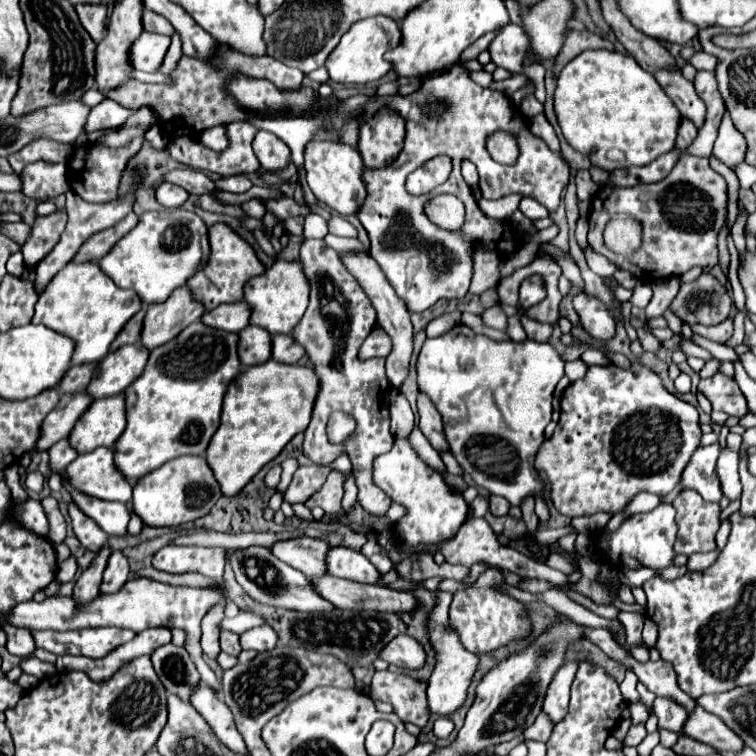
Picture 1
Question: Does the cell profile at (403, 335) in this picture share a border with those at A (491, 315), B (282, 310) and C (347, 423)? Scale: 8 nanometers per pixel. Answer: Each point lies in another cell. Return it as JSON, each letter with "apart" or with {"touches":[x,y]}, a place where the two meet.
{"A":"apart","B":"apart","C":"apart"}

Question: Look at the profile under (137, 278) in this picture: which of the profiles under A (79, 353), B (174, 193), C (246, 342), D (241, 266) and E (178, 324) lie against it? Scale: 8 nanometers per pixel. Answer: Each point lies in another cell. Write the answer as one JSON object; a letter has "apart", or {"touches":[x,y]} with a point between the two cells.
{"A":{"touches":[117,285]},"B":{"touches":[171,208]},"C":"apart","D":{"touches":[206,260]},"E":{"touches":[166,298]}}

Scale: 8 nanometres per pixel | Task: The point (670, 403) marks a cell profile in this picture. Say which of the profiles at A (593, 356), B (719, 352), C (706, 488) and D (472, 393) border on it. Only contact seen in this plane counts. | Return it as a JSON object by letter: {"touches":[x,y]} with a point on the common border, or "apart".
{"A":{"touches":[599,365]},"B":"apart","C":{"touches":[687,463]},"D":{"touches":[534,460]}}

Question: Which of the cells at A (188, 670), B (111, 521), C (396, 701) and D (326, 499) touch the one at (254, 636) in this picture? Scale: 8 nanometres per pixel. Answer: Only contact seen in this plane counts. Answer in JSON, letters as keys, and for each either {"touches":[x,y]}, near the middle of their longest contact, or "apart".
{"A":"apart","B":"apart","C":"apart","D":"apart"}

